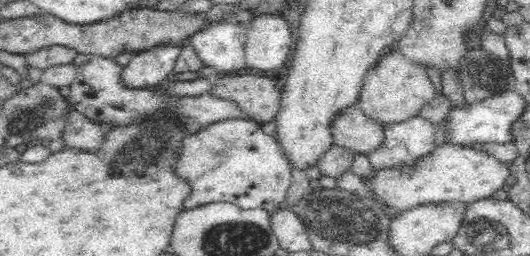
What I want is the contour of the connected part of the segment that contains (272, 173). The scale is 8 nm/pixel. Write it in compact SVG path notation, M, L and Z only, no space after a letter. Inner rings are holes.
M225 119L219 123L211 123L209 127L189 134L183 139L183 151L177 161L177 174L193 184L193 196L185 201L189 209L200 207L207 203L233 203L242 209L265 209L271 213L277 212L286 199L291 183L291 168L288 161L281 155L274 136L261 130L261 125L251 119Z

